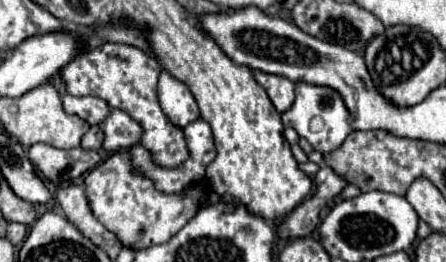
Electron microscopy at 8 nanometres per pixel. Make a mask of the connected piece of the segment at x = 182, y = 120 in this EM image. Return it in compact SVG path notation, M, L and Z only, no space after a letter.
M163 70L159 76L159 102L163 112L175 126L185 128L199 118L199 108L193 94L181 80L173 78L167 70Z

